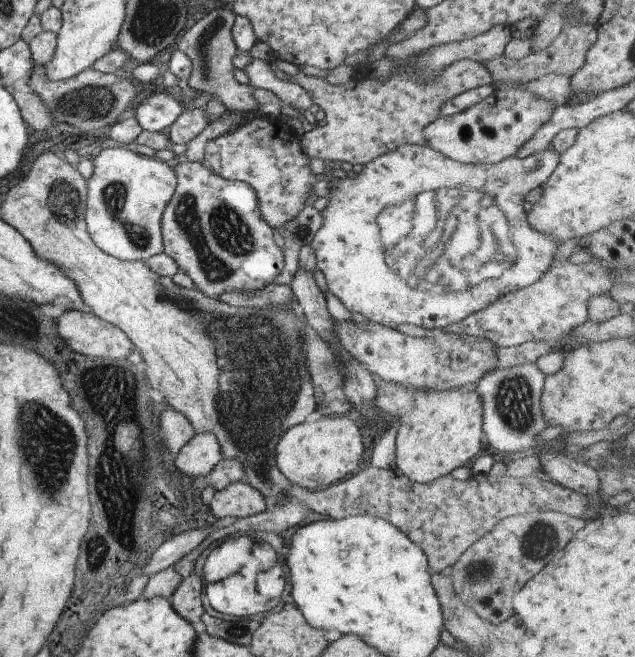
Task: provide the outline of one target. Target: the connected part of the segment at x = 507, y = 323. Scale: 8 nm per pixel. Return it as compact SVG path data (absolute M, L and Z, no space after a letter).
M598 260L588 264L555 264L549 267L535 282L498 296L486 307L464 316L457 323L440 329L443 333L463 333L463 336L478 336L490 340L495 346L517 346L529 340L561 342L573 327L587 320L586 302L590 296L609 292L612 279L609 265Z

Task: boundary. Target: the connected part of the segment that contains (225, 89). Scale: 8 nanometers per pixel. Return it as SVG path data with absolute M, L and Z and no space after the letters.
M217 7L206 13L203 18L191 23L181 34L177 49L191 61L191 72L188 86L199 92L209 92L213 98L221 101L230 111L246 112L249 115L258 114L259 105L255 102L255 92L247 85L238 84L231 75L231 58L237 53L232 39L232 24L235 14L222 7Z

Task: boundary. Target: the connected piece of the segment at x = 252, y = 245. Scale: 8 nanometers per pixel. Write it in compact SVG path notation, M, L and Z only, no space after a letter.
M173 162L172 172L176 178L176 185L171 195L171 198L167 201L160 218L160 231L162 232L162 252L165 253L175 264L178 270L187 274L191 278L193 284L197 290L201 291L206 297L215 298L223 294L230 293L231 291L252 293L253 291L261 290L269 286L274 282L275 277L281 272L284 267L284 254L282 249L275 239L275 234L271 227L261 218L258 206L257 206L257 195L254 190L248 186L247 183L241 183L239 181L230 181L221 178L216 175L213 171L207 170L203 167L203 163L200 162Z

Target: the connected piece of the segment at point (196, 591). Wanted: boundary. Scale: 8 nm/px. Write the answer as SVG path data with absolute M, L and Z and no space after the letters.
M192 573L182 580L168 601L173 610L191 625L199 622L204 613L202 593L202 581Z

